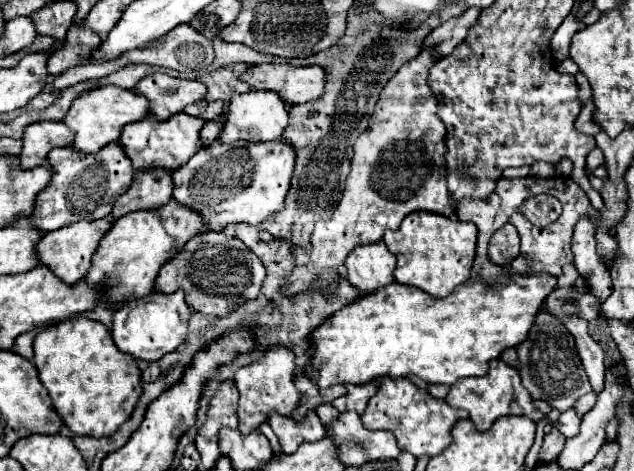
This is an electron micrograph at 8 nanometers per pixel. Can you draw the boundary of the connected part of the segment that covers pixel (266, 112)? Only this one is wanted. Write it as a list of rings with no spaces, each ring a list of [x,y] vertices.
[[[250,90],[246,94],[236,94],[230,100],[218,140],[220,142],[236,142],[236,140],[268,142],[268,140],[280,140],[286,124],[288,124],[288,110],[286,110],[286,106],[284,106],[284,102],[280,100],[278,94]]]

